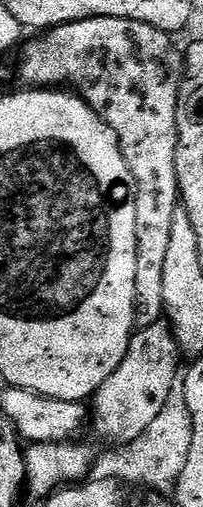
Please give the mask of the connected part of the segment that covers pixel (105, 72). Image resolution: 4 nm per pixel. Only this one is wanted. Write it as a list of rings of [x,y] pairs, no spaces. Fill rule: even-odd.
[[[129,18],[67,22],[33,38],[36,38],[33,42],[25,41],[19,51],[20,78],[24,81],[21,83],[28,88],[71,87],[118,136],[120,151],[130,168],[130,176],[134,176],[136,326],[145,330],[165,317],[162,275],[170,249],[174,212],[182,206],[176,149],[184,54],[172,43],[173,35]]]

